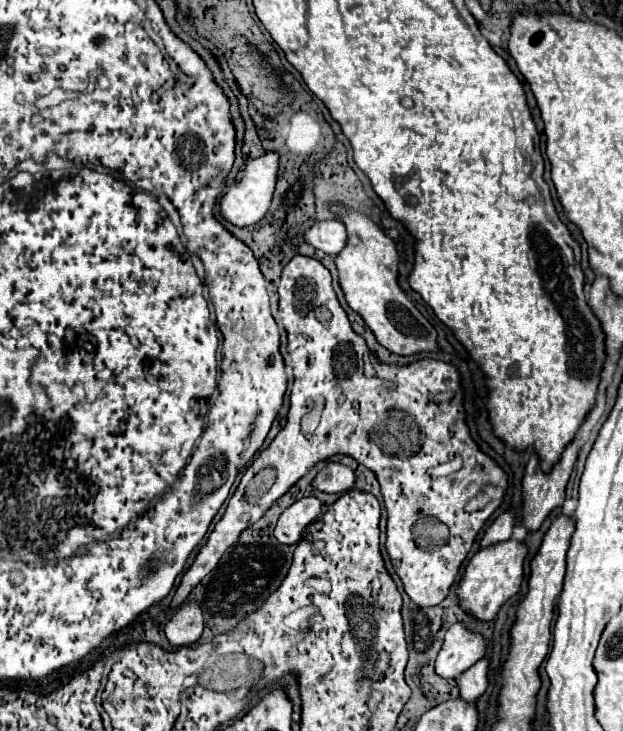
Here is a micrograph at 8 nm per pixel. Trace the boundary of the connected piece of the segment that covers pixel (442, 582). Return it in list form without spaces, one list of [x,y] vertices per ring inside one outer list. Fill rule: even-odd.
[[[293,256],[289,264],[283,268],[281,282],[279,282],[279,310],[281,320],[287,330],[289,338],[289,356],[291,366],[295,374],[293,390],[291,390],[291,408],[287,416],[285,428],[277,434],[277,438],[271,442],[267,450],[263,450],[253,464],[245,470],[235,494],[231,496],[227,510],[223,518],[215,524],[215,530],[209,534],[207,544],[197,554],[191,568],[185,572],[173,600],[171,608],[179,608],[189,592],[217,566],[221,556],[229,546],[237,542],[241,532],[249,526],[253,526],[285,492],[289,492],[291,486],[295,486],[315,464],[329,460],[335,454],[347,454],[353,456],[357,462],[371,468],[381,484],[383,502],[387,508],[387,554],[391,558],[391,564],[397,572],[397,576],[403,582],[403,588],[407,596],[417,606],[437,606],[443,602],[455,584],[459,576],[459,568],[471,550],[477,532],[483,528],[485,520],[499,508],[499,500],[491,500],[485,508],[467,514],[465,504],[481,492],[481,472],[475,470],[475,466],[483,466],[485,482],[491,482],[495,486],[507,488],[507,476],[503,468],[473,442],[469,434],[469,426],[465,422],[465,408],[463,408],[463,386],[461,386],[461,374],[453,364],[439,362],[439,360],[419,360],[403,368],[385,366],[377,360],[371,360],[375,374],[371,378],[365,376],[363,370],[363,358],[369,354],[369,348],[365,340],[353,332],[351,322],[347,318],[347,312],[337,300],[337,294],[331,284],[331,272],[315,258],[309,256]],[[323,398],[323,410],[321,420],[315,432],[305,434],[301,430],[301,418],[309,414],[315,408],[315,402]],[[453,456],[463,458],[463,468],[459,472],[453,472],[449,476],[433,478],[429,474],[431,468],[449,462]]]

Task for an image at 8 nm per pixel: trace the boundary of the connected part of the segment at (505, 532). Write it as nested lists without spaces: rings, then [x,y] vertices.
[[[509,510],[509,512],[503,512],[499,518],[495,518],[495,522],[487,528],[483,540],[481,540],[481,546],[489,546],[489,544],[495,544],[495,542],[503,542],[503,540],[509,540],[511,538],[511,532],[513,532],[513,526],[517,522],[517,516],[515,516],[515,510]]]

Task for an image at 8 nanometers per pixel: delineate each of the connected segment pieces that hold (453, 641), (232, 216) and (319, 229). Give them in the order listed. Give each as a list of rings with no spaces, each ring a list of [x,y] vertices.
[[[455,622],[447,634],[443,648],[437,656],[435,670],[443,678],[457,678],[471,668],[487,652],[487,640],[483,634],[469,630],[463,622]]]
[[[267,150],[263,156],[251,160],[245,164],[245,168],[237,174],[235,184],[229,188],[229,192],[221,198],[221,214],[235,226],[251,226],[257,224],[269,210],[271,198],[277,184],[277,172],[279,172],[279,154]]]
[[[323,220],[315,222],[311,230],[305,234],[305,240],[315,248],[323,250],[325,254],[339,254],[349,240],[347,228],[339,220]]]

